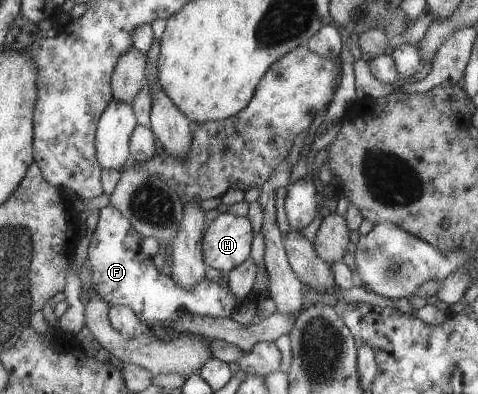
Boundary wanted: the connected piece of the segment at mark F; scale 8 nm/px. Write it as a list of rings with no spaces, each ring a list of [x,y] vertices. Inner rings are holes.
[[[109,203],[99,210],[95,229],[87,247],[89,264],[89,287],[109,306],[121,305],[131,307],[144,323],[150,327],[156,322],[178,320],[180,316],[228,318],[244,302],[256,303],[253,295],[240,300],[231,293],[227,285],[227,273],[219,281],[207,278],[200,280],[190,289],[177,286],[170,276],[158,273],[152,265],[152,257],[140,251],[138,242],[141,235],[132,229],[131,223]]]

